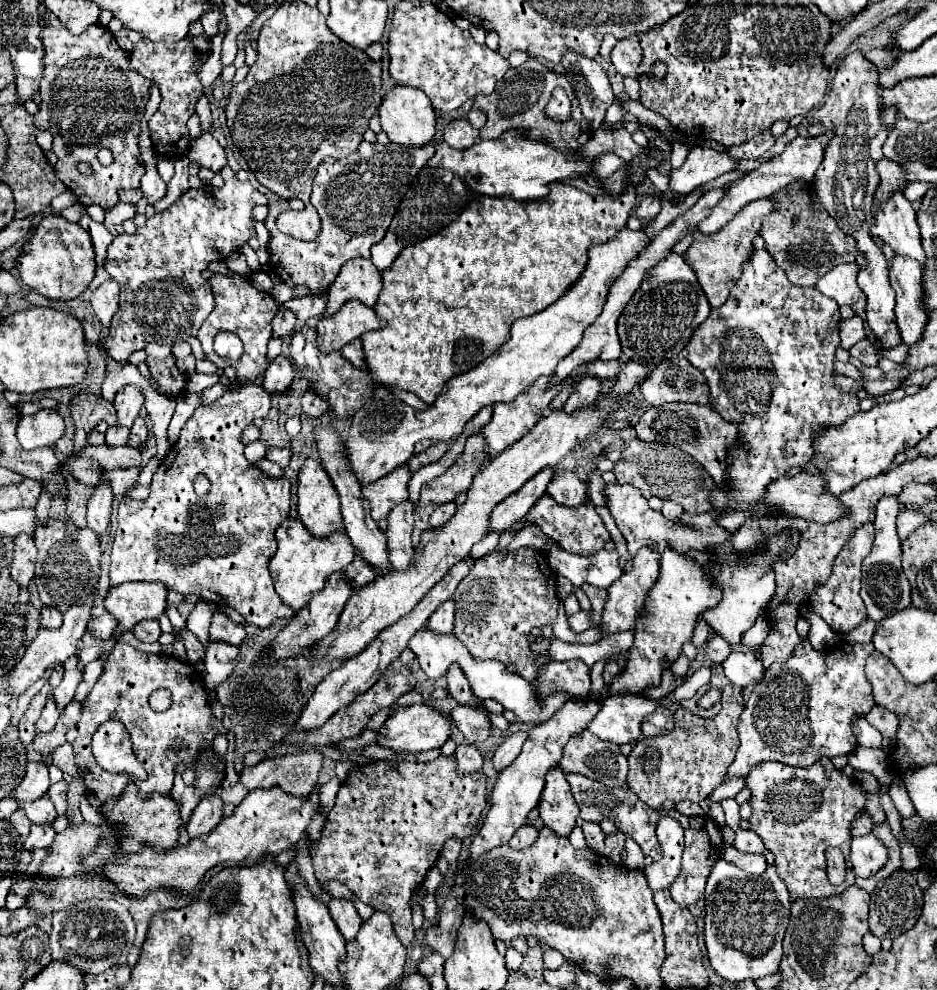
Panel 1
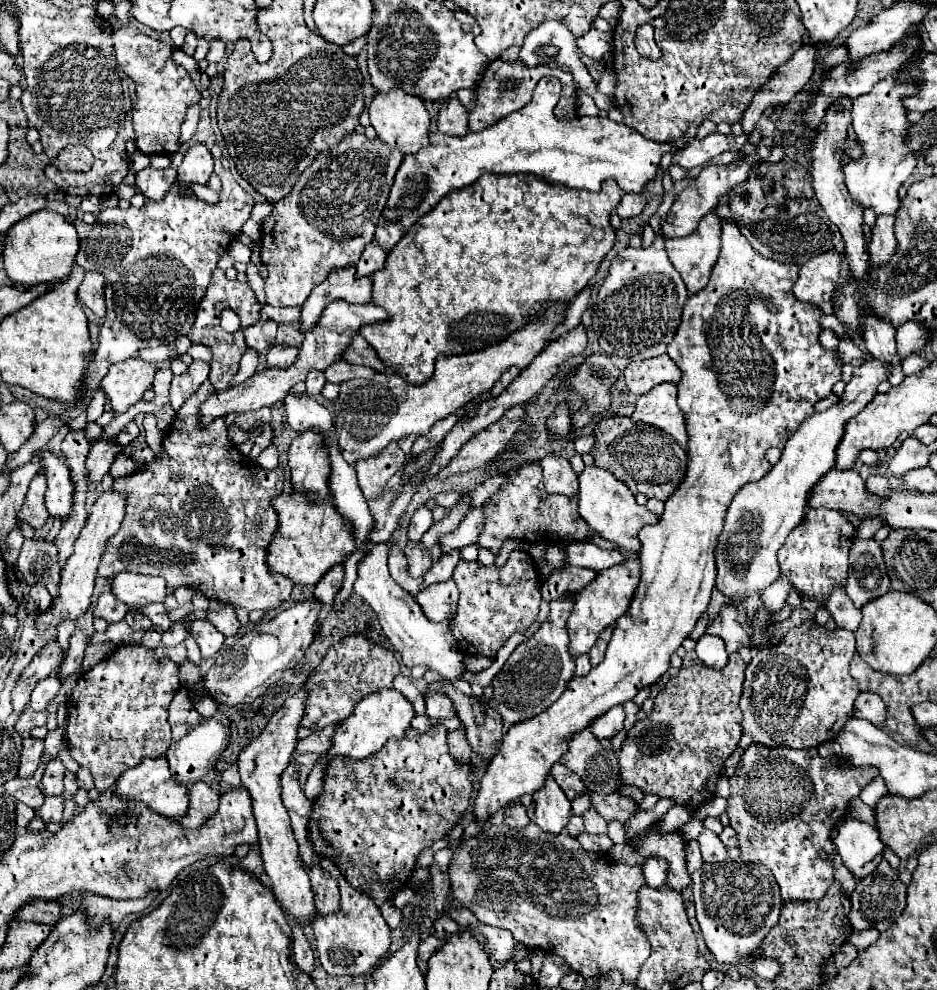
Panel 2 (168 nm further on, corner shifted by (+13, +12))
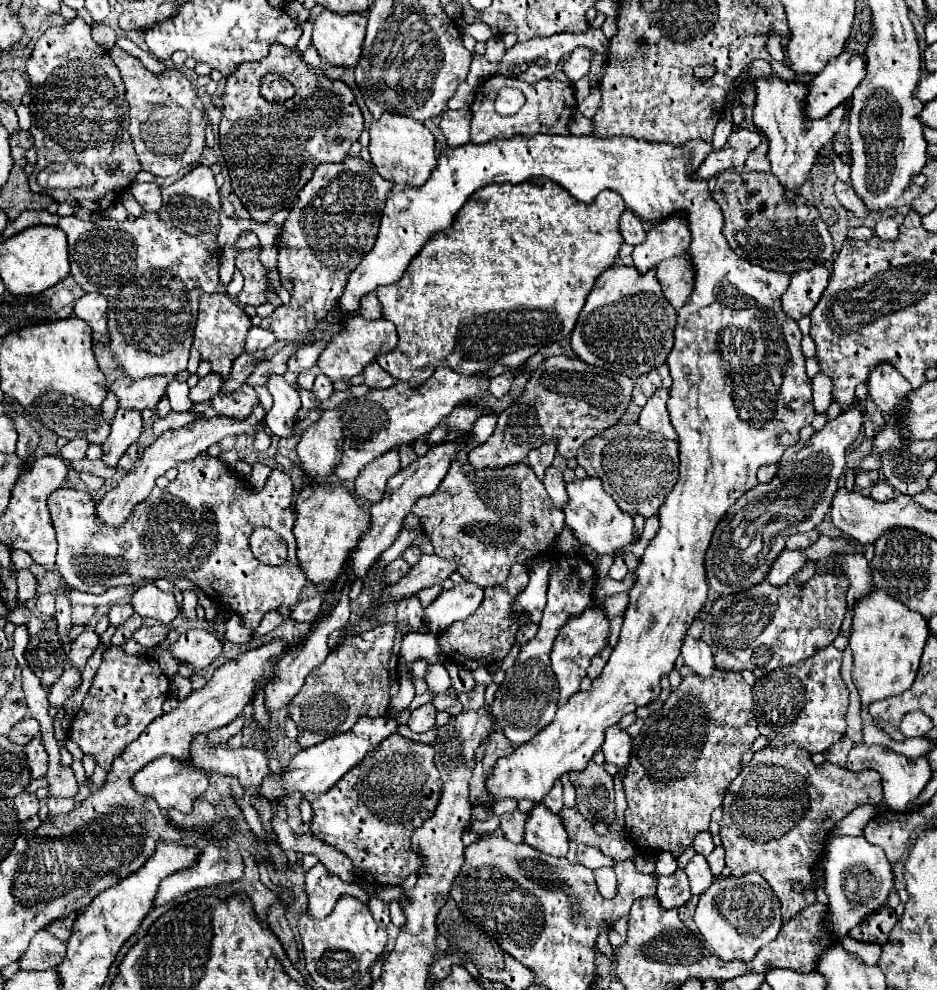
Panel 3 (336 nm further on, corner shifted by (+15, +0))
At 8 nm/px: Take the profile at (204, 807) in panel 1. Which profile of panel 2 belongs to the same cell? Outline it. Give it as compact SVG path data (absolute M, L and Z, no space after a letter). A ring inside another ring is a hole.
M198 782L190 788L188 798L190 798L190 808L188 814L180 820L180 824L188 830L198 830L218 810L220 796L206 782Z

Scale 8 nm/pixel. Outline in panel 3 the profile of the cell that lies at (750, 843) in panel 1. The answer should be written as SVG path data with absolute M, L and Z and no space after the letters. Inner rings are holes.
M716 846L706 860L708 860L708 866L710 866L714 878L718 878L722 874L722 868L724 868L724 848Z

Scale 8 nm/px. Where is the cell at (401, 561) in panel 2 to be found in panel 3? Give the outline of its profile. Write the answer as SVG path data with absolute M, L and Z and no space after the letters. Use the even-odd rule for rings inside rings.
M410 596L410 598L402 600L402 602L398 602L396 624L398 624L398 630L402 634L418 630L420 624L422 624L422 618L424 618L424 610L422 610L422 606L420 606L416 596Z

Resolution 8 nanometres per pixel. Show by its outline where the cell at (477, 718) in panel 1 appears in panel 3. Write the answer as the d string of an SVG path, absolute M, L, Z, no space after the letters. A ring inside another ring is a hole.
M424 704L410 714L408 726L412 732L426 732L426 730L434 728L434 718L436 718L434 704Z

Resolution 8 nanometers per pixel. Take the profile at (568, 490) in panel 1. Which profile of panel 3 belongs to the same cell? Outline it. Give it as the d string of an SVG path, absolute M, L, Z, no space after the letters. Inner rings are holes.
M554 466L546 468L546 478L544 478L544 486L546 486L546 492L550 494L552 502L562 508L568 500L566 500L566 486L564 486L564 478L562 478L562 472Z

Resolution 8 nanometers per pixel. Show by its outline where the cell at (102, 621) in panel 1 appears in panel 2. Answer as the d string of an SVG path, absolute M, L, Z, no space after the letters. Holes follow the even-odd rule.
M104 592L98 600L96 600L96 606L94 606L94 618L104 618L108 624L114 624L114 622L120 622L126 612L130 608L118 600L112 592Z

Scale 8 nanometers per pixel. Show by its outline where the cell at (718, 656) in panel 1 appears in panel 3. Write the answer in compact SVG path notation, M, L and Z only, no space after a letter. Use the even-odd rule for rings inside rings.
M822 568L822 572L812 576L804 586L800 586L794 578L778 588L772 586L768 580L764 580L744 592L732 596L720 596L712 604L712 610L704 620L704 632L702 632L702 640L712 648L716 670L732 670L732 672L750 670L758 678L768 674L762 670L768 668L770 660L772 660L772 670L776 670L776 668L798 664L800 660L812 656L818 648L830 646L838 636L842 620L848 610L846 590L848 590L848 578L844 576L842 570L840 576L836 576L834 570Z

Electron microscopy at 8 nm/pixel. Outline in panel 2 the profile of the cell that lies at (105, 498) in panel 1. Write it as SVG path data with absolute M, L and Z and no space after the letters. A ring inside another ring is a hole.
M98 440L88 458L86 458L86 470L88 470L88 484L98 484L104 474L108 474L110 464L118 456L120 448L114 444L114 440Z

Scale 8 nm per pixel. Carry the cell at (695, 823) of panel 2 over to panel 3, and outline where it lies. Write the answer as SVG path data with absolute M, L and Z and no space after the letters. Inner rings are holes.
M660 852L656 858L656 874L668 876L670 872L676 872L676 858L670 852Z

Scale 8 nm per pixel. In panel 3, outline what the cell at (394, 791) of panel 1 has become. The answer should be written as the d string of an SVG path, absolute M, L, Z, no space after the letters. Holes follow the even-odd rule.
M400 734L388 736L364 764L358 764L336 784L336 788L328 790L324 796L308 794L304 796L314 812L310 830L316 838L330 844L338 852L346 854L354 862L354 874L358 880L364 880L374 886L398 886L410 874L416 874L422 858L410 850L412 832L422 826L426 818L430 818L438 806L442 782L440 774L434 766L434 748L428 744L416 744L412 740L402 738Z

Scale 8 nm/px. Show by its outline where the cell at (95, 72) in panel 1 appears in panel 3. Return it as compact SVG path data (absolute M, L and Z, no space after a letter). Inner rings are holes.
M76 18L64 26L48 28L26 64L30 80L30 110L34 148L38 150L38 162L30 174L30 190L50 194L56 202L68 202L72 206L106 210L120 192L140 172L138 156L128 136L128 104L124 100L124 84L116 64L108 58L108 50L100 48L92 36L90 26ZM54 162L84 162L94 170L96 184L80 190L48 190L36 184L36 176L42 168ZM110 164L118 164L116 174L108 174Z

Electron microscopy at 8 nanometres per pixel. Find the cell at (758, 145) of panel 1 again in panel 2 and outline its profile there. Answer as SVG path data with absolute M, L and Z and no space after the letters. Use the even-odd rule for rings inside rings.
M802 44L802 48L792 56L790 62L778 68L778 72L762 86L762 90L754 96L752 104L748 110L756 110L756 114L744 114L742 118L742 132L750 134L762 112L766 108L776 108L776 106L786 106L796 92L804 88L804 84L810 80L814 66L816 66L816 56L818 56L818 46L816 44Z

